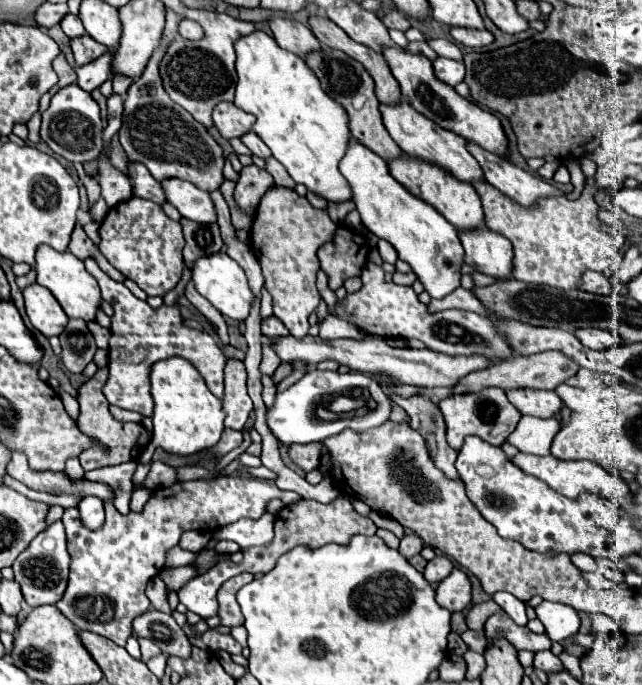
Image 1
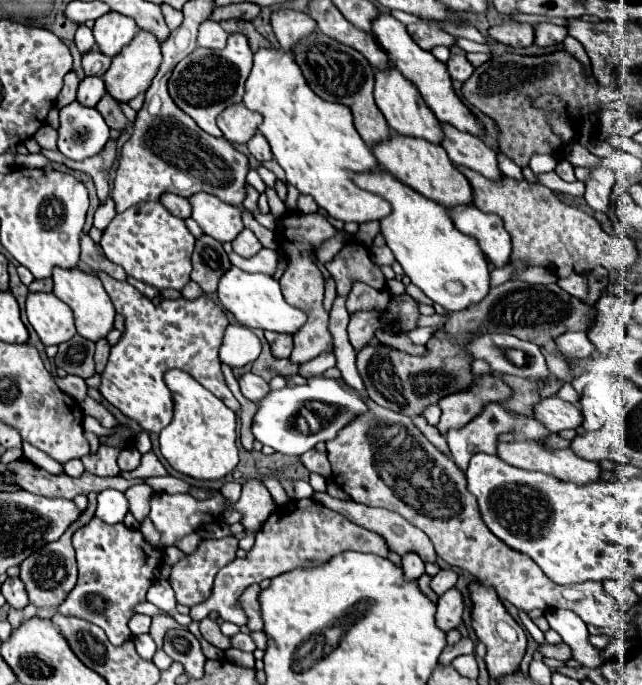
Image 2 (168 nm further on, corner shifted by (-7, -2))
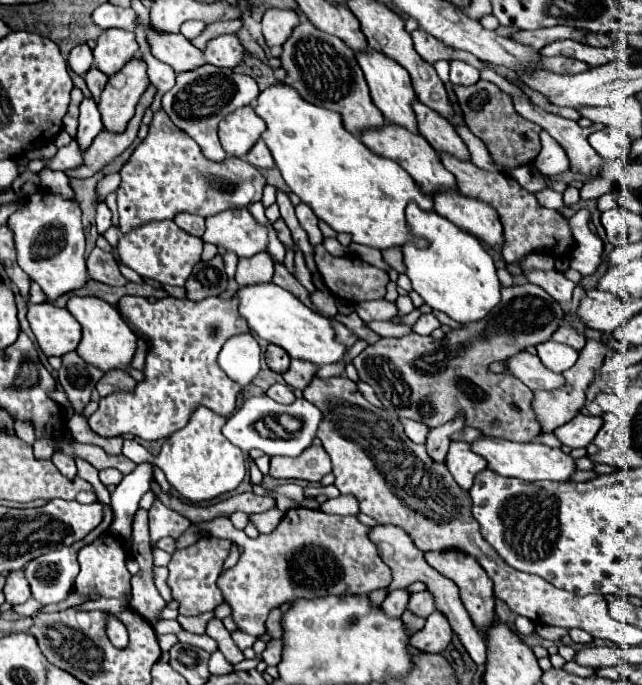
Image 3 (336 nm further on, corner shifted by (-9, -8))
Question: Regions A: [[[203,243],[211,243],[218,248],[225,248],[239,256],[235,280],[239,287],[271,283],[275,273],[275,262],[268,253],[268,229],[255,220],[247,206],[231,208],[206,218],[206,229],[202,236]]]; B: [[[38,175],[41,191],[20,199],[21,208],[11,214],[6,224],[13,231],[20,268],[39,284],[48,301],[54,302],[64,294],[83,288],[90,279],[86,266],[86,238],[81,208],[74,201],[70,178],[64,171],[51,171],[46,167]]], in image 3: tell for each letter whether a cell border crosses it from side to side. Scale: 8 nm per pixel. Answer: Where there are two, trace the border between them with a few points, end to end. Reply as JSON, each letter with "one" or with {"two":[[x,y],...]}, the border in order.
{"A":{"two":[[267,253],[260,252],[247,258],[239,258]]},"B":{"two":[[42,189],[57,194],[60,197],[73,199]]}}

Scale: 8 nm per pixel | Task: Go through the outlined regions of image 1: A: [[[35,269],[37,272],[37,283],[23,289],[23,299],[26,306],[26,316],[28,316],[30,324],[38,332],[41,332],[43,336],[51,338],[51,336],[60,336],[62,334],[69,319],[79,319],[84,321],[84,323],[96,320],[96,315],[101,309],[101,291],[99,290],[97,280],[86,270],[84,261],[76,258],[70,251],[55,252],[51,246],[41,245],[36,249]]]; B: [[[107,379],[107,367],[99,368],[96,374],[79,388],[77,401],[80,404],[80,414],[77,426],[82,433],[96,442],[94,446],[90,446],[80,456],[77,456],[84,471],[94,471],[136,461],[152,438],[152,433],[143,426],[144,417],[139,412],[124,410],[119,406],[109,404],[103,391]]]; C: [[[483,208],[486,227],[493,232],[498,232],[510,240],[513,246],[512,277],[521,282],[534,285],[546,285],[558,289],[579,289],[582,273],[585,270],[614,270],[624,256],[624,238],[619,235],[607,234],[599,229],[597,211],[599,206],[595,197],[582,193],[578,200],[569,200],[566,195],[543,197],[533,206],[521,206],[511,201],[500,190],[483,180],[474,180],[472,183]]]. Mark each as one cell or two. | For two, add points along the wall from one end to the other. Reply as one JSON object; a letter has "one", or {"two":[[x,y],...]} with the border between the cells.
{"A":{"two":[[36,283],[43,285],[49,291],[69,318]]},"B":{"two":[[110,404],[107,408],[109,412],[119,421],[136,421],[141,423]]},"C":"one"}

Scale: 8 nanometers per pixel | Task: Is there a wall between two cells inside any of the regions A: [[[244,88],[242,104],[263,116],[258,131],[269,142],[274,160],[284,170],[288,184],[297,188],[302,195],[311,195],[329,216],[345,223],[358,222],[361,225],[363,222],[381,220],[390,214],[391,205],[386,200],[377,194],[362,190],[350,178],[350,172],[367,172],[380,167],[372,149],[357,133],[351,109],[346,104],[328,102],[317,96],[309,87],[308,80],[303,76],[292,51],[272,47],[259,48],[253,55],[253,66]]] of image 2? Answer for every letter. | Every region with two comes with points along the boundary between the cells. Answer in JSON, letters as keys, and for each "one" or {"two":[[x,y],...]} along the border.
{"A":"one"}

